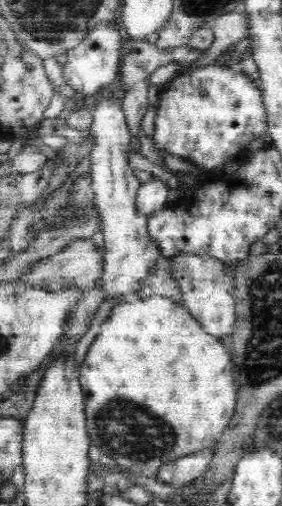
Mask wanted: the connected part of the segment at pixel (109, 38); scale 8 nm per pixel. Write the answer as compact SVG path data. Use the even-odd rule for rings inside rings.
M114 23L98 25L97 29L90 31L84 41L76 47L65 49L67 64L63 67L64 78L67 84L75 89L78 96L92 95L110 87L114 79L118 79L120 67L120 45L122 37Z

